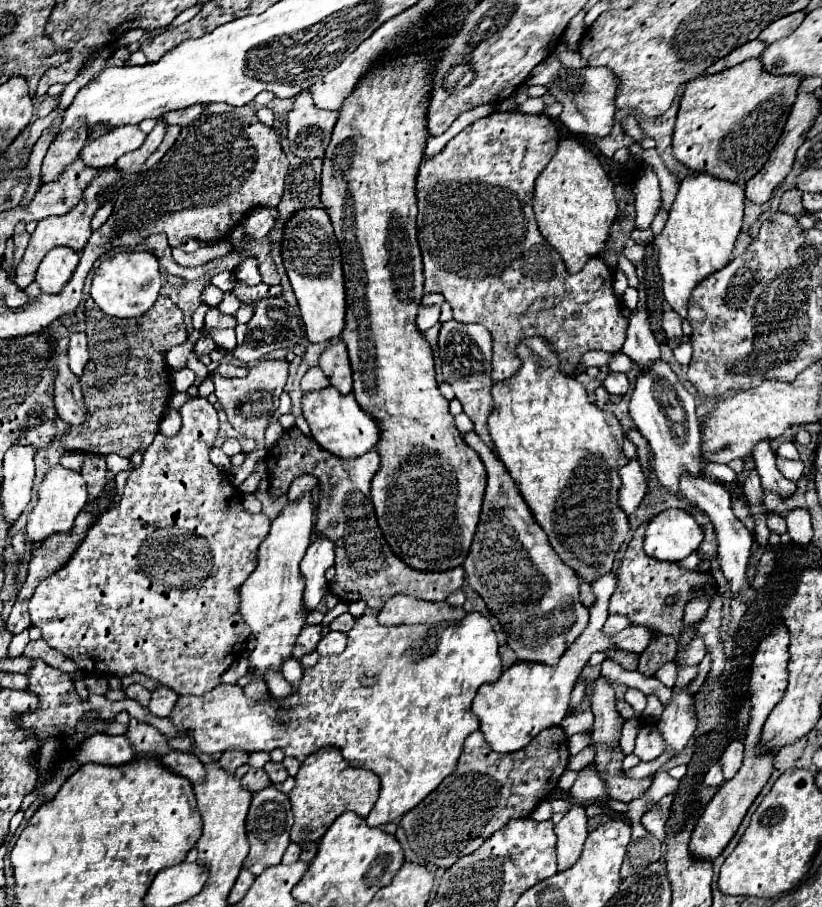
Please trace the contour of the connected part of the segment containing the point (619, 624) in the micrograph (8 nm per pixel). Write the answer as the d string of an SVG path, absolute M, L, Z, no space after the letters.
M610 616L610 618L606 620L602 632L604 632L606 636L614 636L614 634L618 634L620 630L624 630L624 628L628 628L628 626L630 626L628 618L624 618L624 616Z

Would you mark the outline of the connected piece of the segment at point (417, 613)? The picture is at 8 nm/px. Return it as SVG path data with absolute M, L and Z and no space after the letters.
M394 594L388 598L378 612L378 622L384 626L396 624L438 624L438 622L454 622L464 618L464 608L452 608L446 602L428 602L418 600L408 594Z

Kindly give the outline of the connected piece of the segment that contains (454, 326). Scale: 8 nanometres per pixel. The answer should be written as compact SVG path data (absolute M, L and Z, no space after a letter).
M448 320L440 328L438 352L440 352L440 360L442 360L444 380L454 388L454 394L462 402L464 412L472 418L474 430L478 432L478 436L494 450L488 428L486 428L486 418L492 410L492 396L490 396L490 388L492 388L492 378L490 378L492 340L490 340L488 330L480 324L462 324L456 320Z

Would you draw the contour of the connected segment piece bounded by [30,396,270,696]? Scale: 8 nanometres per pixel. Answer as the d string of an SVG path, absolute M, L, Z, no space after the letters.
M204 396L192 398L180 408L180 416L182 416L182 428L178 430L178 434L164 436L162 432L158 432L154 442L150 444L150 448L144 452L142 464L130 472L130 478L126 482L126 492L124 492L120 504L116 508L110 508L106 514L102 514L96 520L96 524L88 530L84 542L78 546L78 550L72 554L72 558L68 560L68 564L64 568L60 568L56 574L48 576L46 580L42 580L38 584L38 588L34 590L34 596L30 598L30 618L32 618L32 624L42 630L42 638L54 650L58 650L66 658L74 660L76 666L88 674L122 676L122 674L142 672L142 674L154 678L156 682L170 686L178 694L196 694L198 696L198 694L212 690L212 686L220 684L222 672L226 672L230 668L230 664L240 658L242 646L250 636L248 626L244 624L244 620L240 618L240 612L236 610L238 588L248 578L248 574L254 570L256 546L260 544L260 538L264 538L264 534L268 534L270 520L262 512L250 514L242 506L238 488L234 488L232 482L228 480L228 476L210 462L208 454L210 454L210 448L214 446L218 426L220 426L218 412L216 412L214 404L210 404L208 398L204 398Z

